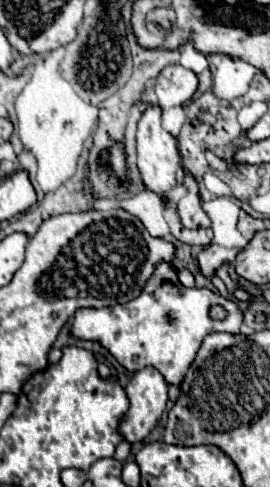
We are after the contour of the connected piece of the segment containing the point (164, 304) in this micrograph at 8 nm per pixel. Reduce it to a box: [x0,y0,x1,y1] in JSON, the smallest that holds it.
[69,264,243,386]

